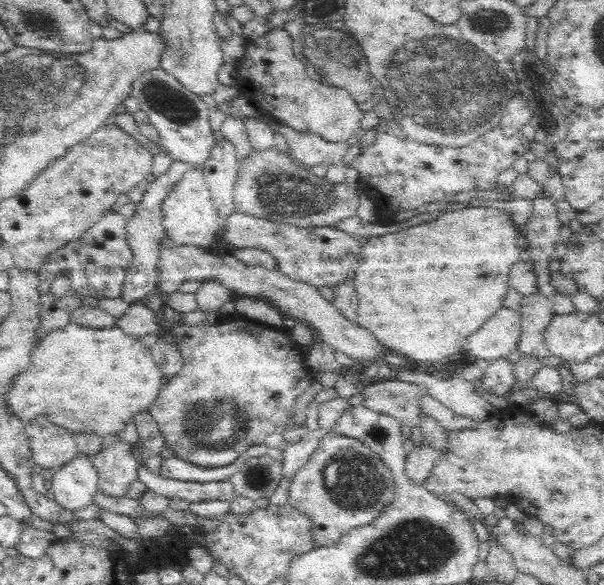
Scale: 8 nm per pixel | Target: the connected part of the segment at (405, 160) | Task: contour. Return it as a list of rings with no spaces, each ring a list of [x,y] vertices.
[[[499,124],[461,147],[422,144],[408,136],[401,139],[391,131],[383,133],[377,127],[373,130],[377,132],[374,141],[354,157],[351,165],[359,173],[360,191],[373,201],[381,199],[381,205],[391,209],[391,213],[442,202],[446,196],[463,191],[492,189],[498,175],[517,159],[523,159],[533,145],[521,130],[505,136]]]

